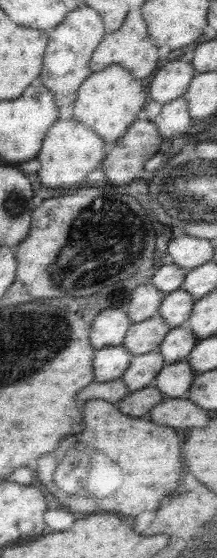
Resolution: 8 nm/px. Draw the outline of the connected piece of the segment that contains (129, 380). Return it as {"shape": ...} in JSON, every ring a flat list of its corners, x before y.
{"shape":[[158,351,133,356,121,380,130,392,147,388,152,386,164,366,164,359]]}

